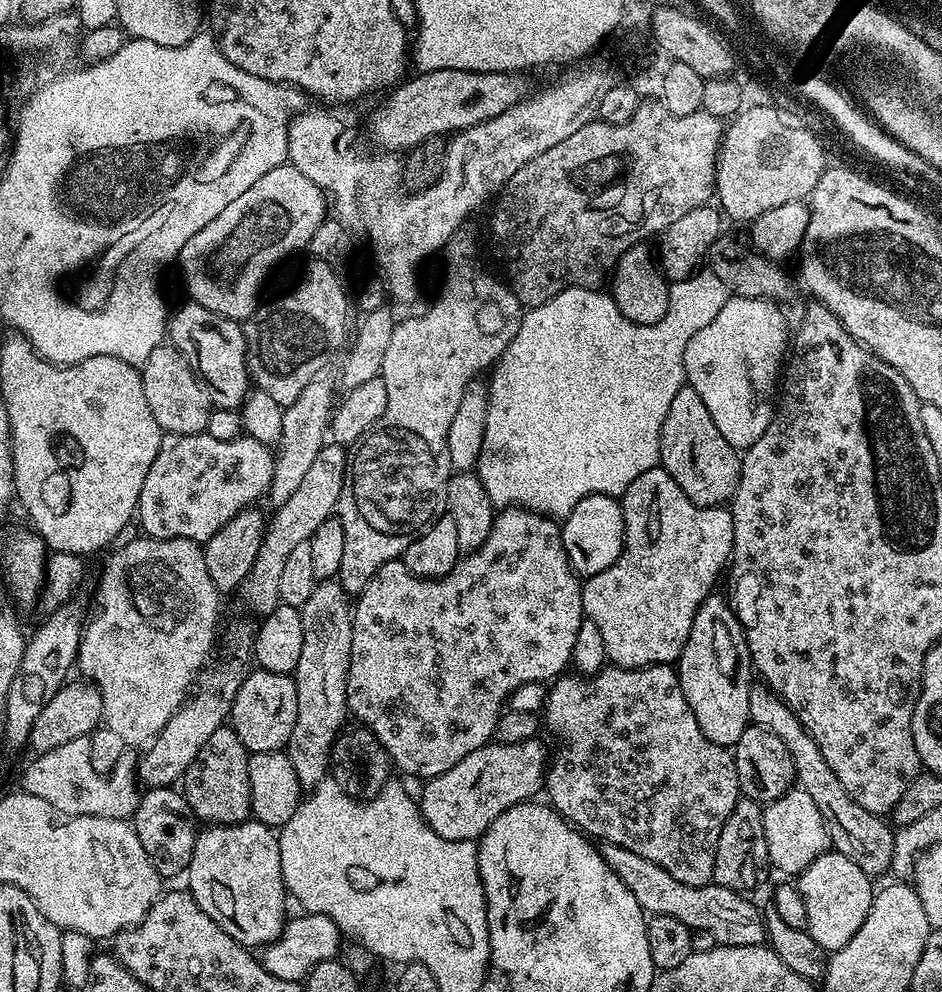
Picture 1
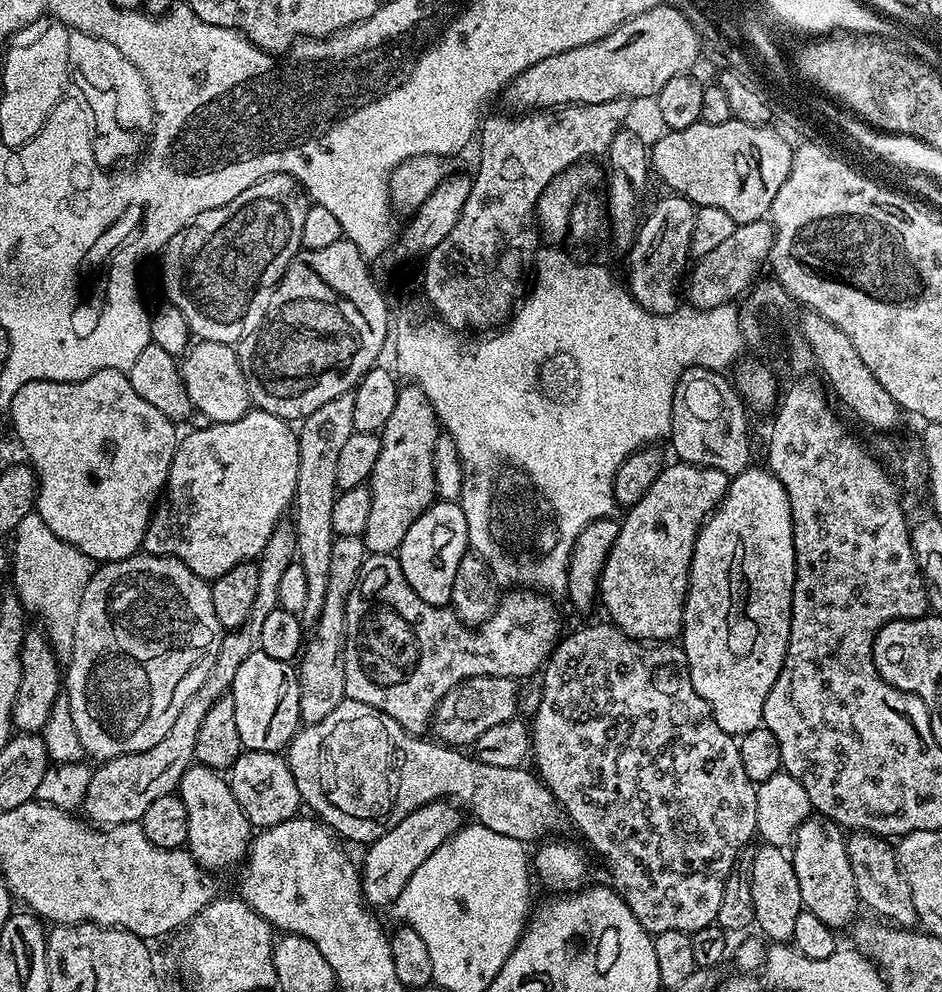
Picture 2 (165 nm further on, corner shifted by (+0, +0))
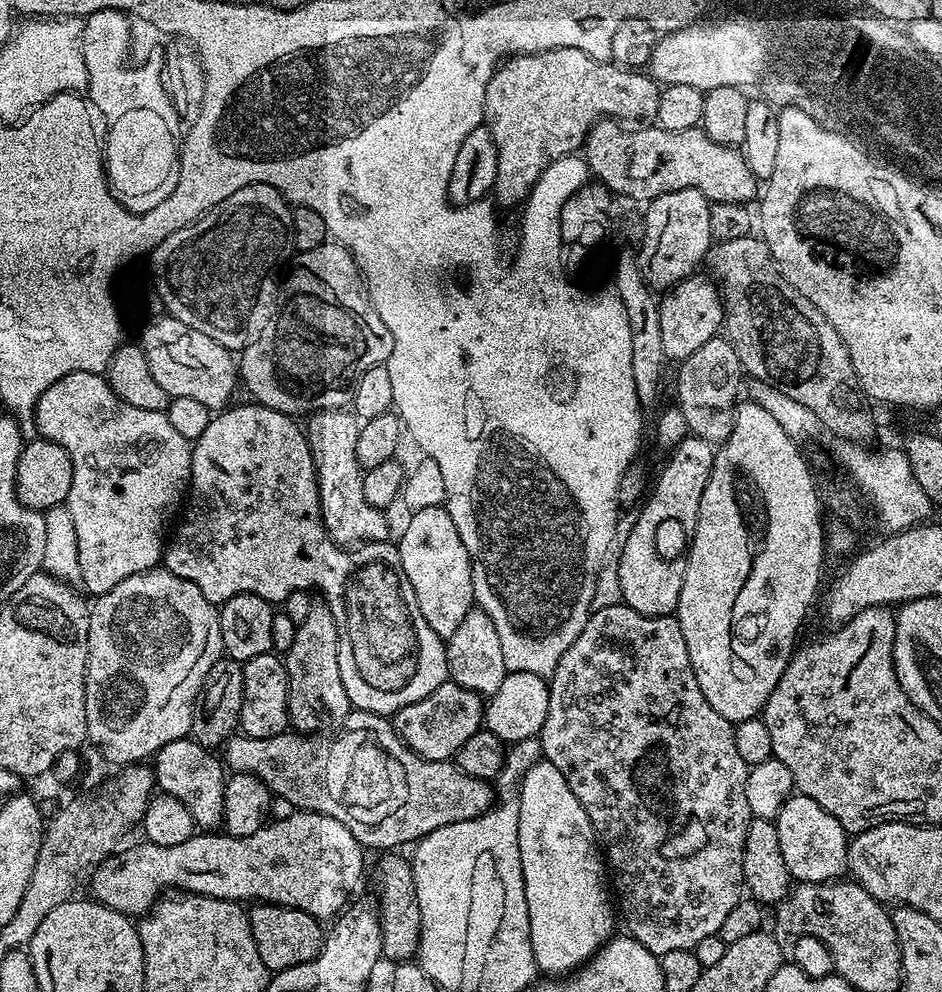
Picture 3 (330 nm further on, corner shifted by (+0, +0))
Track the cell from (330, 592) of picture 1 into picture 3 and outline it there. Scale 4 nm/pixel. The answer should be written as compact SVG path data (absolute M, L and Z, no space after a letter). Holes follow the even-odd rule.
M326 408L307 417L306 435L316 462L316 484L320 488L320 521L328 536L341 546L378 544L389 539L388 520L381 509L366 502L365 469L356 457L361 421L344 408Z

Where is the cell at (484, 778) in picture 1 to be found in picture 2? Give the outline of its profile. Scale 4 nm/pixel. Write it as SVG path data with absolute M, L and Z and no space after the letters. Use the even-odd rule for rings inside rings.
M447 799L435 800L434 802L414 810L414 814L406 814L398 826L394 826L382 838L372 841L367 845L364 856L364 868L359 869L360 888L364 892L364 899L373 909L379 910L387 906L395 905L396 899L402 894L406 882L442 846L446 841L452 839L452 835L460 831L461 809L455 803Z

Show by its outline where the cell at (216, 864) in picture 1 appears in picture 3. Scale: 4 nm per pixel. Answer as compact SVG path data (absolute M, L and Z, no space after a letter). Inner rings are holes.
M185 738L162 746L154 757L154 780L159 791L165 796L178 798L178 802L190 810L190 818L194 818L200 830L216 830L224 822L226 768L217 757L216 761L212 756L215 755L197 740Z

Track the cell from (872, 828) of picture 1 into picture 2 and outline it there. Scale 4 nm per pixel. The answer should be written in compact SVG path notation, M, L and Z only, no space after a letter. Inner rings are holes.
M852 832L847 837L847 842L850 870L854 870L854 886L858 890L861 905L877 912L880 915L877 917L893 925L905 930L911 929L917 923L916 911L910 882L906 882L906 874L900 869L895 847L885 837L873 836L866 832Z

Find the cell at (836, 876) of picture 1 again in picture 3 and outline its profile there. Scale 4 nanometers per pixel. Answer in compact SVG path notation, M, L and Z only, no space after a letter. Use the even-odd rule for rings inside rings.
M792 794L782 805L777 813L774 823L778 830L778 842L782 842L782 858L786 858L786 870L790 870L793 881L801 884L826 884L841 879L843 872L849 871L848 846L850 843L849 833L841 826L814 798L806 798L799 794Z

